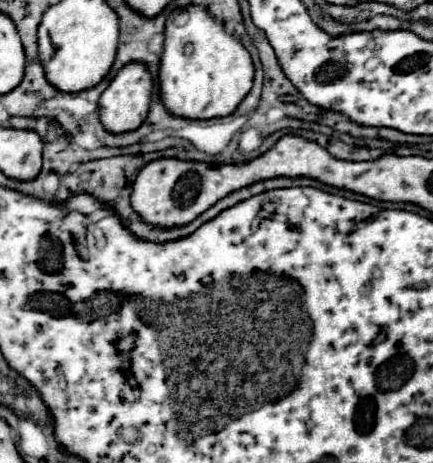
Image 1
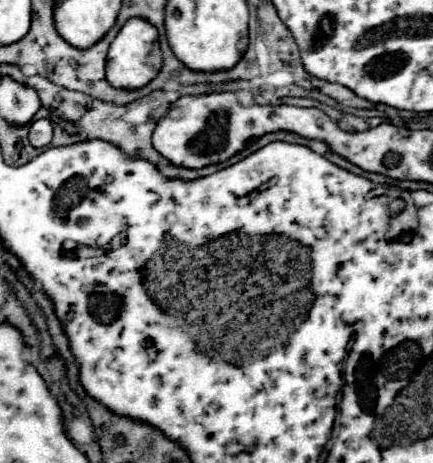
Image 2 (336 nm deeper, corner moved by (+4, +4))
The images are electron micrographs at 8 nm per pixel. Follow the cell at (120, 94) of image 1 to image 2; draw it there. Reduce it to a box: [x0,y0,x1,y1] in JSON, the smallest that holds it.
[107,17,163,89]

